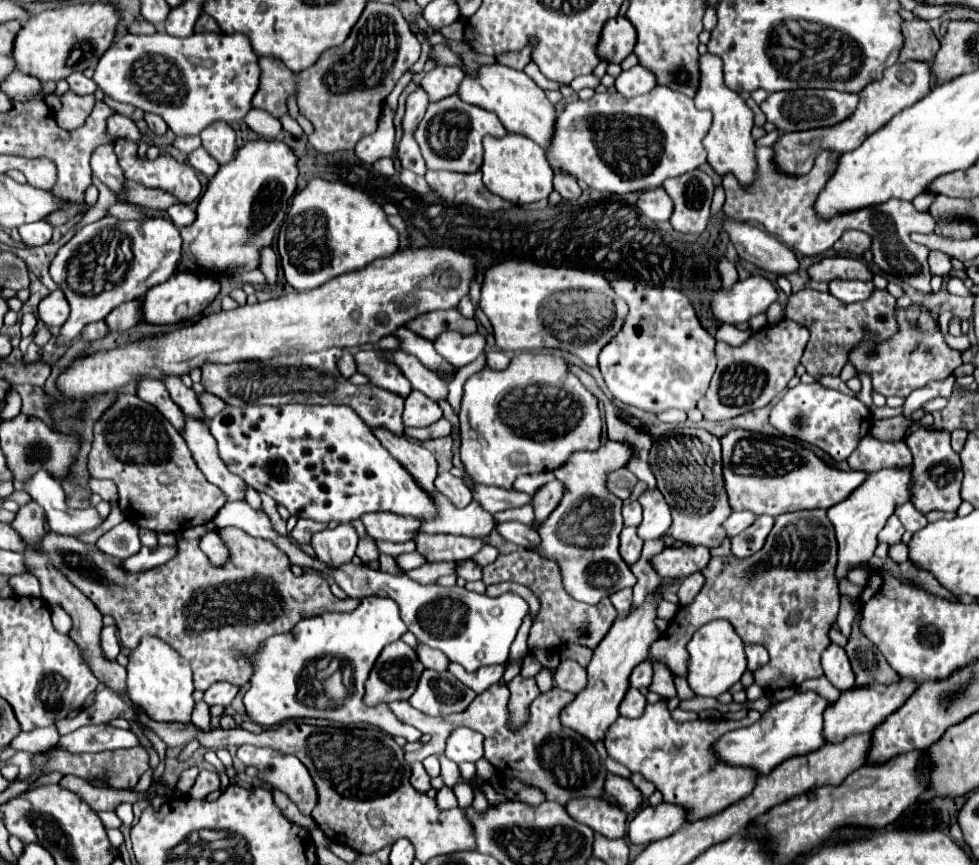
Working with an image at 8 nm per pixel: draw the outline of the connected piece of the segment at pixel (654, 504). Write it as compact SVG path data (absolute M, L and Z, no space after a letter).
M647 489L641 493L639 503L643 507L643 521L637 527L637 533L641 539L657 539L665 535L667 527L671 525L671 513L669 505L663 499L659 489Z

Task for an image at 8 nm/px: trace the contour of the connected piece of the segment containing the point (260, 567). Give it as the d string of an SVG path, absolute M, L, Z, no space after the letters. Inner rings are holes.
M225 527L221 535L229 549L229 557L223 565L213 565L207 555L201 553L201 549L195 545L191 533L183 533L177 557L143 573L127 573L121 567L119 559L101 553L97 547L83 543L71 535L59 535L49 531L37 543L37 551L45 553L51 565L59 569L87 599L91 599L103 615L111 615L117 621L119 639L123 647L135 649L143 637L159 637L161 641L177 649L185 659L189 659L195 689L201 691L205 691L215 681L231 681L239 687L245 685L253 675L253 663L249 661L249 655L257 653L261 643L267 641L267 637L291 631L295 623L305 617L315 617L327 611L353 611L359 605L359 599L337 599L331 593L329 583L321 575L309 573L295 577L291 573L287 555L283 555L273 543L267 543L265 539L255 539L245 531L239 531L237 527Z

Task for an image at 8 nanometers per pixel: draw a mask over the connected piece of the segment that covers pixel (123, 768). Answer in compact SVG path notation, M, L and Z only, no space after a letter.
M55 747L51 751L51 761L49 761L51 771L61 771L63 775L77 775L83 779L103 779L107 787L115 789L131 789L137 785L141 775L149 769L149 757L143 747L131 747L131 749L115 749L115 751L101 751L101 753L69 753L63 747Z

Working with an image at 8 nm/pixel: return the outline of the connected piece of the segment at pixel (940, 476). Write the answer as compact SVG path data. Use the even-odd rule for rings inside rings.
M919 427L911 435L905 437L907 447L913 453L913 465L911 465L911 503L921 511L929 513L933 509L939 511L957 511L961 505L959 489L963 481L963 471L961 471L961 459L959 455L951 449L951 435L941 429L927 429Z

